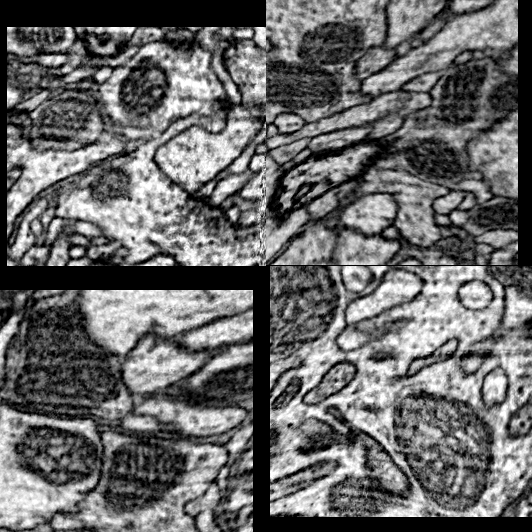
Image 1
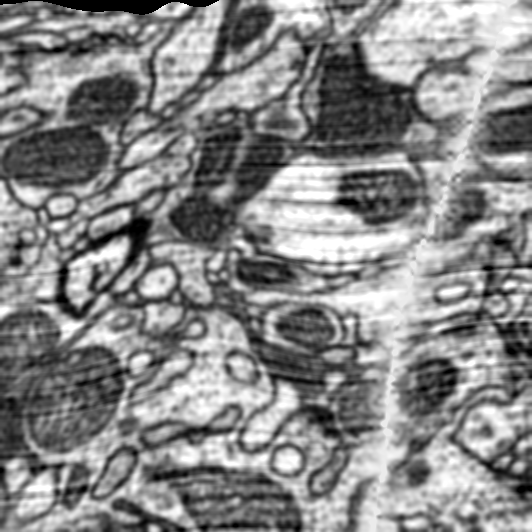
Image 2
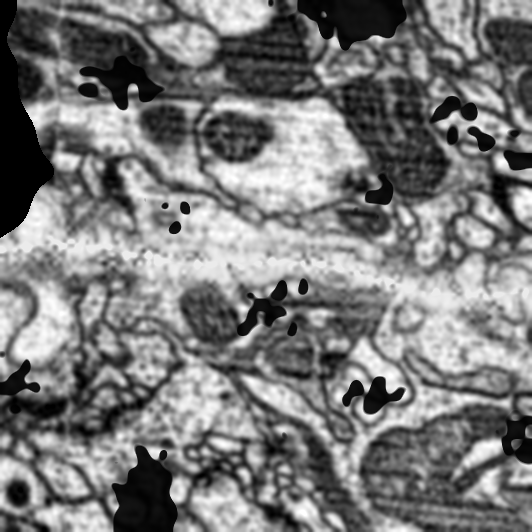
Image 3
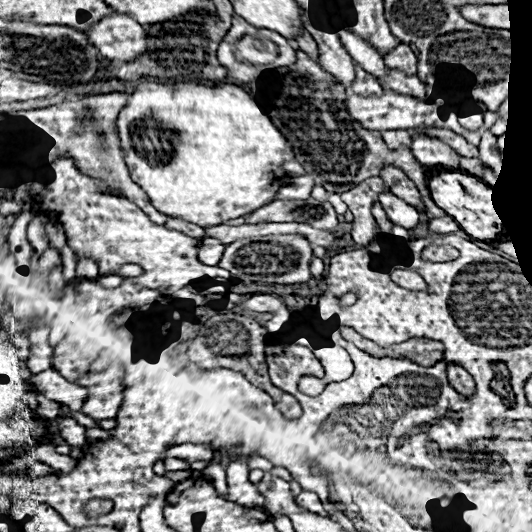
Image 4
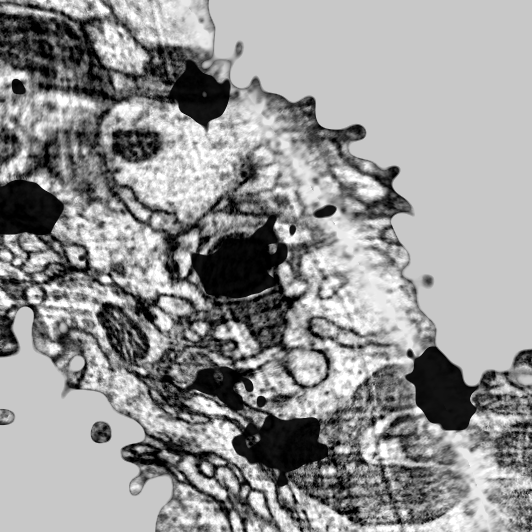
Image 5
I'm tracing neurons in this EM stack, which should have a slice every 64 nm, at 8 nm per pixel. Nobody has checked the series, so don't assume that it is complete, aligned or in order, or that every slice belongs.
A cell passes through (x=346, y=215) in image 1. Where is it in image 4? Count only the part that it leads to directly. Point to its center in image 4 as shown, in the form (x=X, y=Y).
(x=397, y=210)

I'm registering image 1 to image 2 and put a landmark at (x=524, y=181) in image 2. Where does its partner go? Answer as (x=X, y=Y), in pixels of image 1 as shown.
(x=223, y=444)

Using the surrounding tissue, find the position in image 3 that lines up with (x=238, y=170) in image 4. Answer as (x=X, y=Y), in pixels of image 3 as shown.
(x=312, y=167)

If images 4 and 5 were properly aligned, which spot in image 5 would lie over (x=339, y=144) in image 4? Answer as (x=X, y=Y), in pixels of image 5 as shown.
(x=299, y=120)

